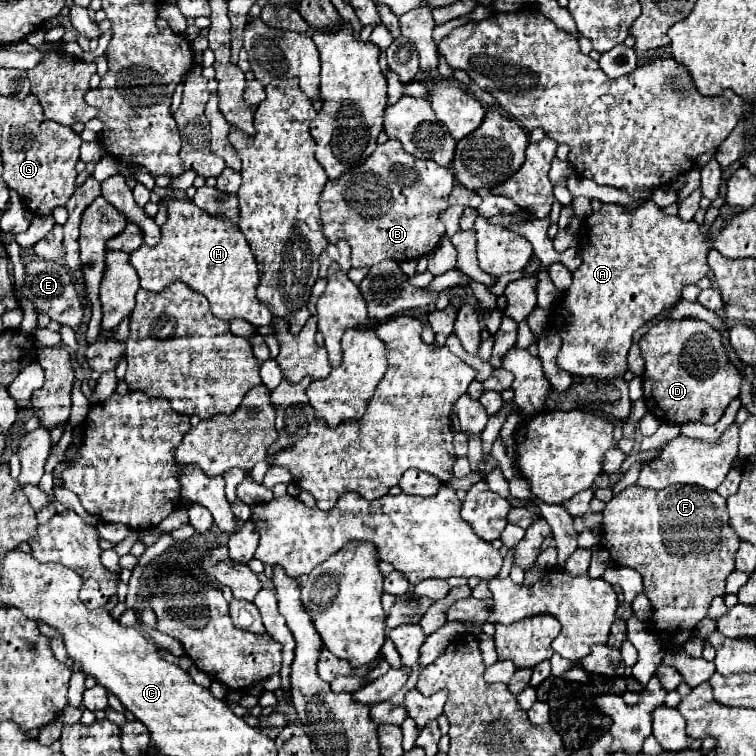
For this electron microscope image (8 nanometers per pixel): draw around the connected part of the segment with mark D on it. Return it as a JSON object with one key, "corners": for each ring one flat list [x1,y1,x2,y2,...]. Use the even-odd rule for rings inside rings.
{"corners":[[664,318,640,338,638,346,640,346,640,354,644,358,644,374,642,374,644,402,646,402,648,412,652,412,660,422,684,424,684,422,698,420,704,424,716,424,720,420,720,416,724,414,726,406,740,394,742,376,736,370,736,366,730,362,728,352,722,346,722,336,718,334,718,330,714,330,704,320]]}

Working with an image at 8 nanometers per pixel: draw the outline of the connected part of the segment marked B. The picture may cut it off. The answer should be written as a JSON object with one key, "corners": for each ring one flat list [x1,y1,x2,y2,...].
{"corners":[[388,140,386,144,376,146,376,150,366,158,364,164,348,170,338,180,328,180,322,196,322,232,334,242,338,238,346,240,352,248,352,268,370,268,386,258,396,262,420,258,430,254,444,236,444,224,438,220,438,214,448,208,448,196,454,188,454,176,450,168,436,164,434,160,420,160,404,152,398,140]]}

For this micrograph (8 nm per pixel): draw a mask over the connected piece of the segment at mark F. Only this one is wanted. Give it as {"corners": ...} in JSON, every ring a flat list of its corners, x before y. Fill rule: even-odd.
{"corners":[[628,486,616,494,602,512,602,546,610,552,610,560,618,566,636,568,644,578,644,594,652,602,652,628,666,650,678,648,694,636,696,624,706,616,714,596,724,594,726,576,734,570,734,554,740,538,728,526,726,500,714,490,700,490,696,486,670,486,664,490,650,490,642,486]]}

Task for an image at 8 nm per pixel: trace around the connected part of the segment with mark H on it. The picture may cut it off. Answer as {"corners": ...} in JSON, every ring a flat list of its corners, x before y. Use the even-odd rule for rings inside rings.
{"corners":[[192,200,170,202,168,222,162,226,160,244,154,248,140,246,130,254,130,262,138,270,140,284,146,290,158,292,170,282,182,280,190,288,202,292,208,298,212,312,226,322,230,318,242,318,252,326,268,326,272,320,266,304,256,298,260,284,258,266,244,234,230,222,208,216,194,206]]}

